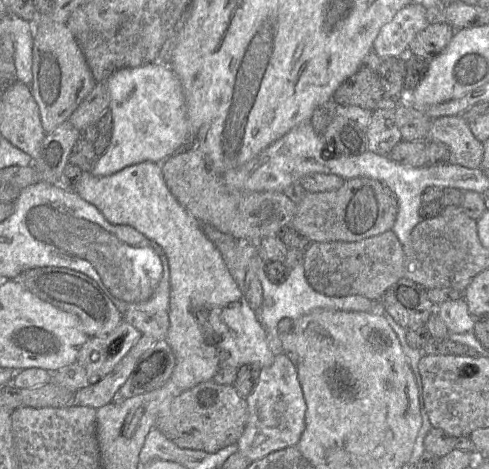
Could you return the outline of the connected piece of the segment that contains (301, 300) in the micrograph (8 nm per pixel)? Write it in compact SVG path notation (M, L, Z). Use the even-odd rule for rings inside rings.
M304 259L303 263L292 268L287 274L287 269L283 271L283 276L279 282L273 284L266 277L265 272L261 267L257 270L257 277L262 286L263 300L260 308L256 311L260 323L265 328L266 332L277 330L277 324L282 318L290 318L296 320L310 311L323 308L343 311L372 311L374 313L383 313L380 306L380 301L371 301L360 295L350 295L343 297L327 296L315 291L307 282Z

